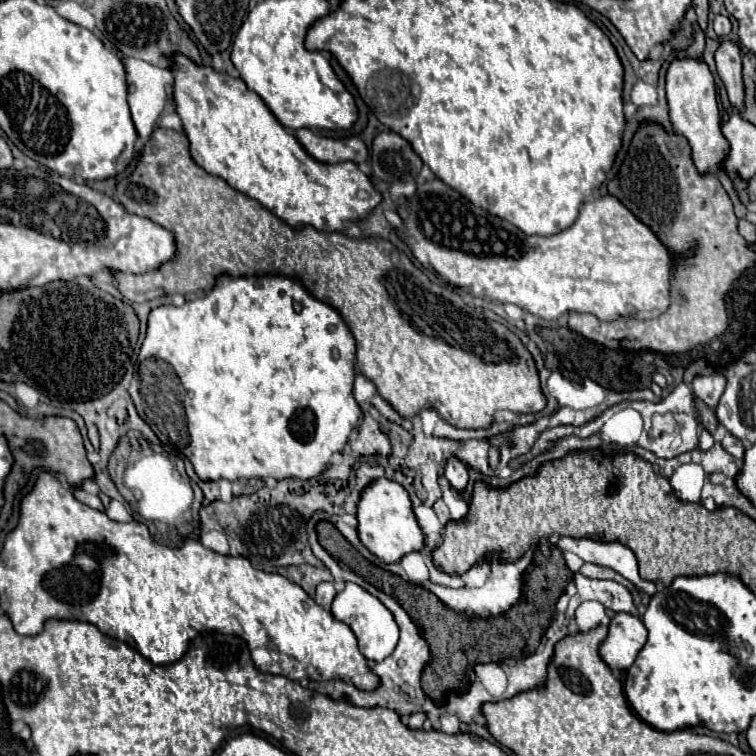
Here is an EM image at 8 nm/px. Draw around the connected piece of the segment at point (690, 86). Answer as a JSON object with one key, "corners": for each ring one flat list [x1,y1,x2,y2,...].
{"corners":[[675,58,667,68,665,80,673,130,689,140,693,150,693,162,699,172,717,172,717,168,723,168,727,140,723,138,719,128,719,104,713,72,703,58]]}

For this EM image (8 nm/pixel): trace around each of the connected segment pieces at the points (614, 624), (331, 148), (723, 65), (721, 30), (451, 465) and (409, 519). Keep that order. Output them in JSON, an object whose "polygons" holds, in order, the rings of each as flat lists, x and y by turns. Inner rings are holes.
{"polygons":[[[617,612,611,618,609,634,599,646,601,660,611,670,627,670,647,640,647,628,643,628,643,622,639,616]],[[301,128,297,132,297,140,319,162,333,164,333,162,349,160,349,162,355,162,355,164,363,166,369,158,365,142,357,136,351,136,351,138,325,138,325,136,313,134,307,128]],[[733,40,719,42,715,50,717,72,729,92,733,108,739,112,743,108,743,80,741,80,741,50]],[[715,16,713,20,713,30,717,36,727,36,731,32,731,22,727,16]],[[449,456,445,460,445,476,449,480,449,484,457,490,463,490,467,486,467,466,457,458,457,456]],[[375,478,361,490,357,502,357,522,359,540,385,562,397,562,403,554,423,548,423,532,415,520,411,498,407,490,393,480]]]}

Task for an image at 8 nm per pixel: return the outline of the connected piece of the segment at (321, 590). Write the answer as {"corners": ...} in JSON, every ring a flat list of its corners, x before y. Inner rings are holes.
{"corners":[[323,582,323,584,317,586,315,602,317,602,319,606,323,606,323,608,329,610,329,608,331,608,331,602,333,602,333,598,335,598,335,594,337,594,337,590,335,590,333,582]]}

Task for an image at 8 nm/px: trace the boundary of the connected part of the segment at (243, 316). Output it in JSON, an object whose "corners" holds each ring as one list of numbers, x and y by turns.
{"corners":[[219,274,215,278,215,286,207,290,203,296,187,300,183,306,159,306,149,312,147,334,139,352,139,382,131,382,129,394,135,402,139,416,151,426,157,438,189,458,197,476,201,480,237,480,237,478,315,478,323,470,327,470,333,452,343,450,351,430,361,420,361,408,353,396,353,378,355,378,355,338,339,312,329,304,317,300,307,292,299,278,289,278,283,274,265,274,265,276,231,276]]}

